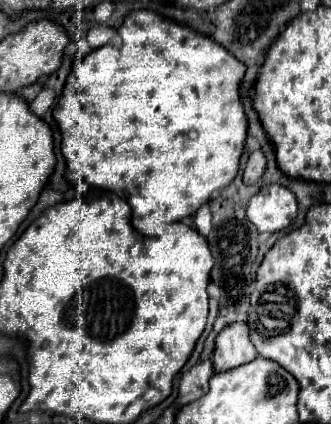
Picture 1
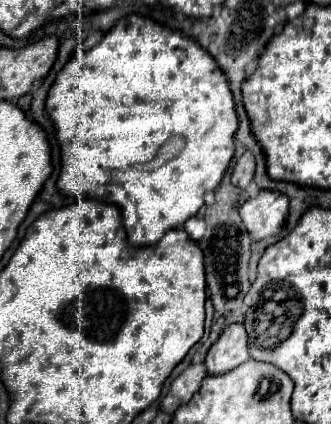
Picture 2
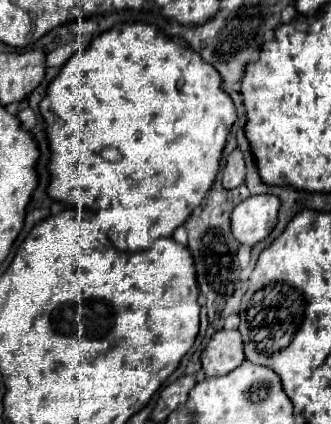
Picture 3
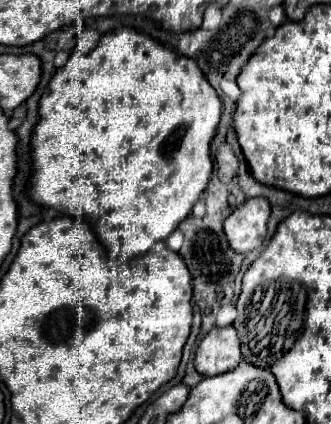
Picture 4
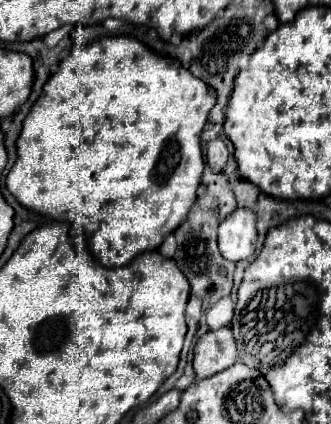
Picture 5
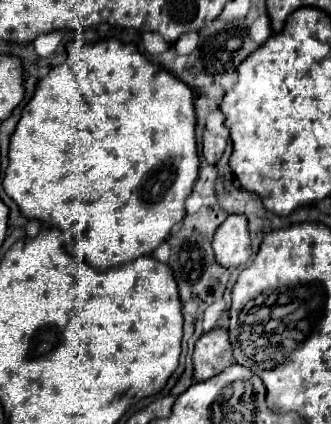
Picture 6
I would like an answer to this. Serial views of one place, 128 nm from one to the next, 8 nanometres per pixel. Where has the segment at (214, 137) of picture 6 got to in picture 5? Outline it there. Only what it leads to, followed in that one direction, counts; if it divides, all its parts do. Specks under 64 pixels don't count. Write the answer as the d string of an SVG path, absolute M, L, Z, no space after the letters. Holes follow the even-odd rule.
M214 138L206 144L206 162L208 166L212 168L212 172L222 172L224 166L226 166L226 160L228 160L228 150L226 150L226 144L220 140L220 138Z

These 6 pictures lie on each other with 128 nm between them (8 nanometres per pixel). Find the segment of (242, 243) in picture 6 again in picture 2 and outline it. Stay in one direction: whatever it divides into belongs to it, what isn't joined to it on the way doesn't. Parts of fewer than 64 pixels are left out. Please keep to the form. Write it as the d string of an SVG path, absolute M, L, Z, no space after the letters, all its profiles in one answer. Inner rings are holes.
M262 190L258 196L248 198L240 208L240 218L252 240L276 236L288 214L288 198L280 192Z

